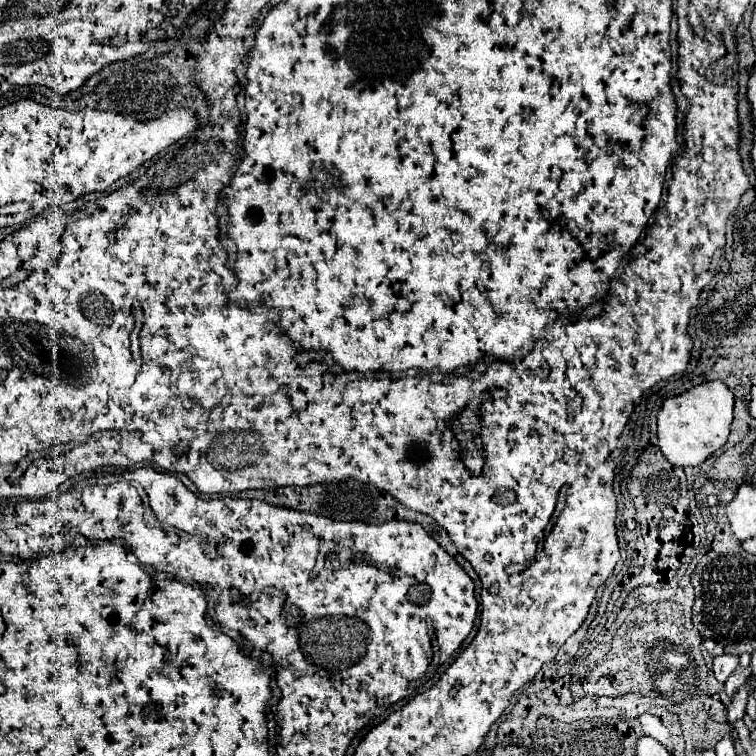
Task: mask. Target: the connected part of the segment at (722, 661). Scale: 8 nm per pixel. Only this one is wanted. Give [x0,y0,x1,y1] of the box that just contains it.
[713,655,739,683]

